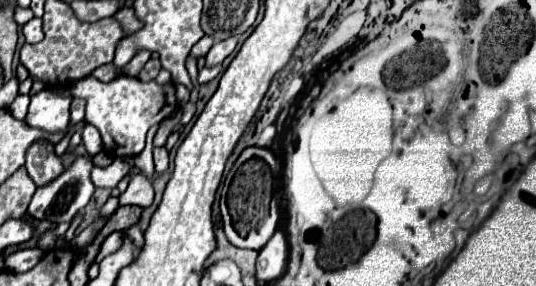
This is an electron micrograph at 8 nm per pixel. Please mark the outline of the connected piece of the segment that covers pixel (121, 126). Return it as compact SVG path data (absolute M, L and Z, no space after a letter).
M92 75L80 79L70 87L74 97L86 99L86 123L94 125L102 139L104 151L110 157L134 157L142 153L146 143L146 133L154 123L160 123L170 115L168 111L168 89L172 89L172 113L178 109L178 101L174 101L174 85L158 85L156 81L142 83L136 77L120 75L110 83L102 83Z

